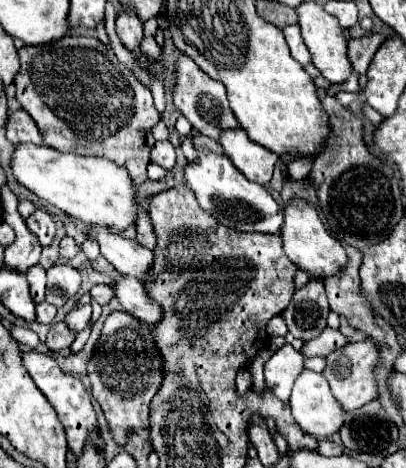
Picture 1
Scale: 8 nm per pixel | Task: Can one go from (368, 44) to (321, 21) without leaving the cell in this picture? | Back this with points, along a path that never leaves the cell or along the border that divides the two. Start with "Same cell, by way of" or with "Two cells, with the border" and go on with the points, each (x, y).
Two cells, with the border (348, 37), (348, 57), (350, 58), (353, 72)

